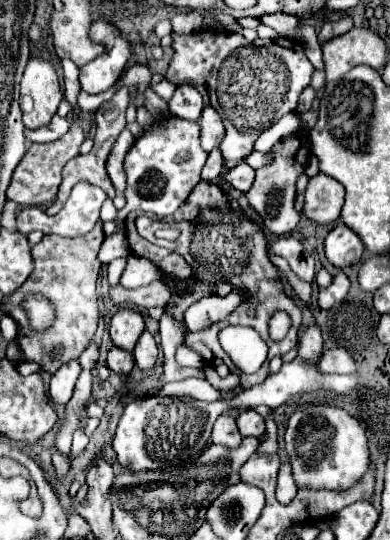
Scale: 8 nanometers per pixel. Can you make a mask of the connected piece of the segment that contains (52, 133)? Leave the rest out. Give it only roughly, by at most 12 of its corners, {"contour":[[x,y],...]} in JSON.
{"contour":[[55,114],[49,126],[25,130],[31,142],[53,142],[69,132],[69,120]]}

